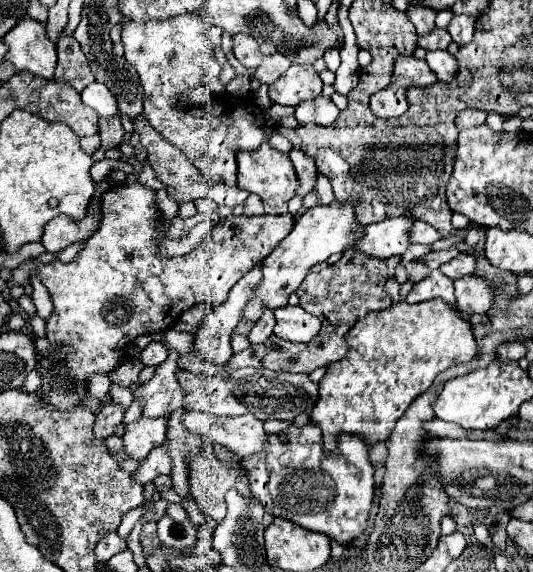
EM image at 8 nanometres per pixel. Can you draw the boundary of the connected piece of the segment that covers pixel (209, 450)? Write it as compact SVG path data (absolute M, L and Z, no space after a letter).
M204 445L200 453L190 455L190 491L194 501L198 503L204 519L214 519L220 523L226 517L226 501L224 495L228 489L236 489L242 497L250 497L250 487L246 481L246 475L240 471L240 463L234 461L234 469L226 469L222 461L214 457L214 445Z

